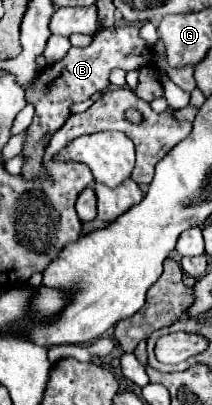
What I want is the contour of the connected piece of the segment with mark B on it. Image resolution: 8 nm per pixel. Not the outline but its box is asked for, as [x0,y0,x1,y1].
[21,25,195,181]

